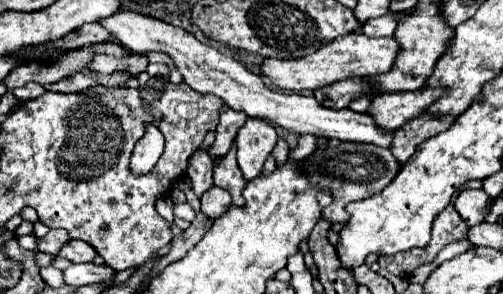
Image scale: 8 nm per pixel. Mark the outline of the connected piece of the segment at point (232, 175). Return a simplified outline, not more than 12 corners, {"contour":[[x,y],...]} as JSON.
{"contour":[[235,145],[215,161],[215,185],[227,189],[233,205],[245,205],[245,177]]}

